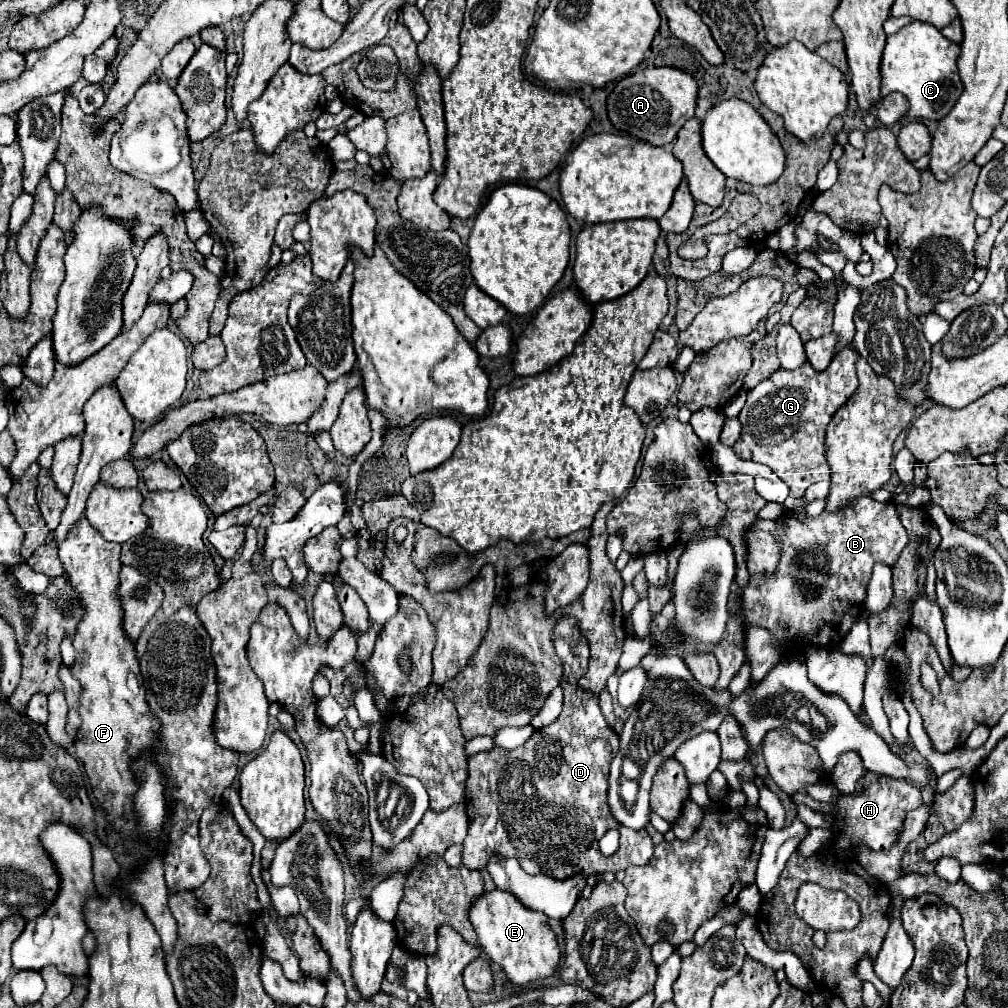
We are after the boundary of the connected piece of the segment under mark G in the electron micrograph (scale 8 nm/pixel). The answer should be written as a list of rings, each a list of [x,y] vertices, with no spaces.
[[[852,348],[836,354],[824,372],[816,372],[808,362],[796,370],[778,368],[774,376],[748,392],[740,412],[742,434],[732,446],[736,456],[766,464],[790,488],[792,498],[802,498],[806,488],[820,480],[830,480],[824,456],[824,432],[834,412],[856,392],[856,360]]]

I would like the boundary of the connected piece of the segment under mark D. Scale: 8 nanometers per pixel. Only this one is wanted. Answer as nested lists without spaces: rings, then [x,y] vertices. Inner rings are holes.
[[[562,616],[554,626],[552,642],[564,668],[560,682],[564,690],[564,704],[560,716],[550,726],[536,730],[520,748],[492,748],[468,758],[466,812],[470,816],[470,828],[462,854],[462,864],[466,868],[482,870],[490,854],[496,852],[506,858],[516,856],[518,864],[528,874],[546,874],[554,880],[566,880],[576,874],[588,876],[596,872],[624,871],[630,865],[647,864],[653,856],[655,845],[647,831],[630,830],[622,824],[616,824],[608,808],[608,768],[618,750],[618,734],[608,728],[598,706],[598,696],[578,686],[578,678],[586,674],[586,660],[590,658],[588,640],[572,616]],[[610,828],[620,832],[620,850],[612,858],[602,858],[598,852],[598,840]]]

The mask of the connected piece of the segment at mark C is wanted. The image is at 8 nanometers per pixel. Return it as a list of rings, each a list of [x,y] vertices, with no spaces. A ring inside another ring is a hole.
[[[910,22],[908,26],[900,28],[896,34],[886,38],[886,46],[882,52],[882,94],[880,98],[888,96],[890,92],[900,92],[908,98],[910,110],[904,114],[906,122],[922,122],[922,120],[940,120],[942,116],[946,116],[952,106],[956,104],[956,100],[962,94],[962,82],[958,76],[958,68],[956,68],[956,58],[960,54],[960,46],[946,40],[938,28],[926,24],[926,22]]]

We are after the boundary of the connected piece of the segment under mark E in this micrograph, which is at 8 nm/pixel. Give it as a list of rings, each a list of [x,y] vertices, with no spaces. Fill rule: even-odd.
[[[498,888],[490,892],[484,890],[470,904],[470,922],[488,958],[500,964],[514,984],[526,986],[532,980],[544,980],[556,972],[562,952],[554,932],[550,930],[548,916],[526,908],[512,894]]]

